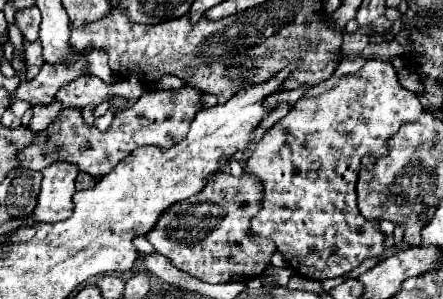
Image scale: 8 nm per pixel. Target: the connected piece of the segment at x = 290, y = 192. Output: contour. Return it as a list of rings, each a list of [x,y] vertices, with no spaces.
[[[376,60],[366,62],[354,76],[342,78],[332,90],[298,100],[290,114],[280,120],[280,126],[288,130],[288,138],[284,138],[284,134],[276,134],[276,130],[272,130],[272,134],[264,134],[248,160],[248,168],[264,184],[264,204],[250,220],[252,232],[270,238],[284,260],[294,264],[292,270],[312,280],[346,276],[358,268],[362,260],[382,256],[384,234],[380,232],[378,222],[370,222],[360,214],[356,204],[356,176],[360,172],[360,160],[364,156],[386,156],[388,140],[404,122],[412,122],[420,114],[422,110],[420,102],[416,102],[416,94],[398,82],[394,66]]]

